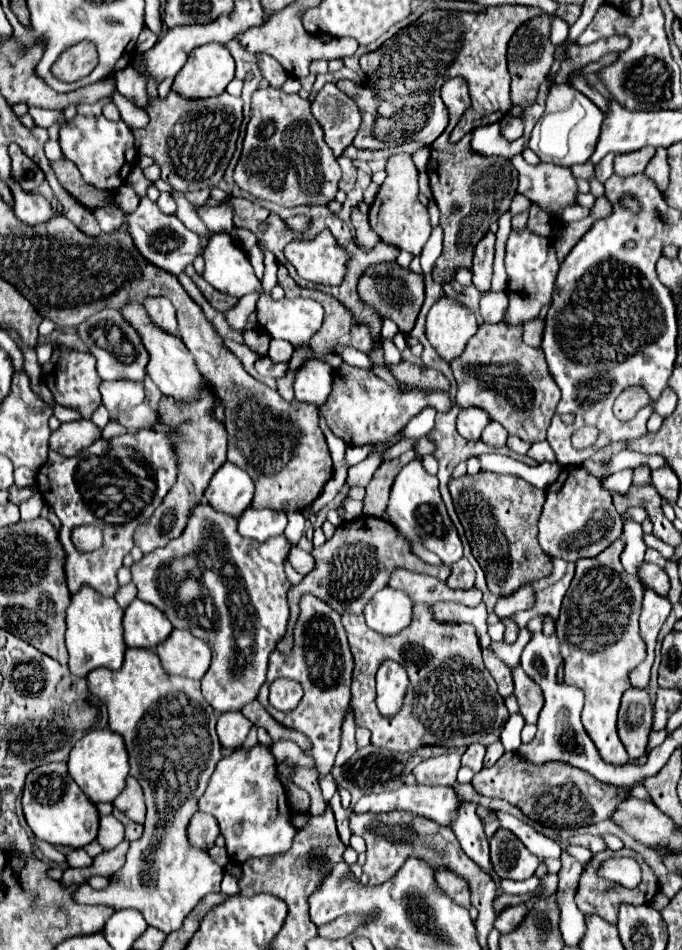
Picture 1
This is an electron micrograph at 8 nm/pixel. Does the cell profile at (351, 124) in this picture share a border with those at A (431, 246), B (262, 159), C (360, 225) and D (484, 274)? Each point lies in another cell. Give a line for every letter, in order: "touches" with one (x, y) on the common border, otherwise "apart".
A: apart
B: touches (322, 131)
C: apart
D: apart

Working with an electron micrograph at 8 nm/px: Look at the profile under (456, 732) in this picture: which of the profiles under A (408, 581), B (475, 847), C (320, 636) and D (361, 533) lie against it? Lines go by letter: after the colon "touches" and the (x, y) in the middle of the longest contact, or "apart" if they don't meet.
A: touches (422, 603)
B: apart
C: touches (352, 657)
D: touches (352, 613)

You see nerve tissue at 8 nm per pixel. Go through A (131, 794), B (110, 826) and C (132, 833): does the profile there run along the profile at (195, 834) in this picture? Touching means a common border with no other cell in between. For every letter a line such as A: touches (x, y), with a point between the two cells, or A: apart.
A: apart
B: apart
C: apart

